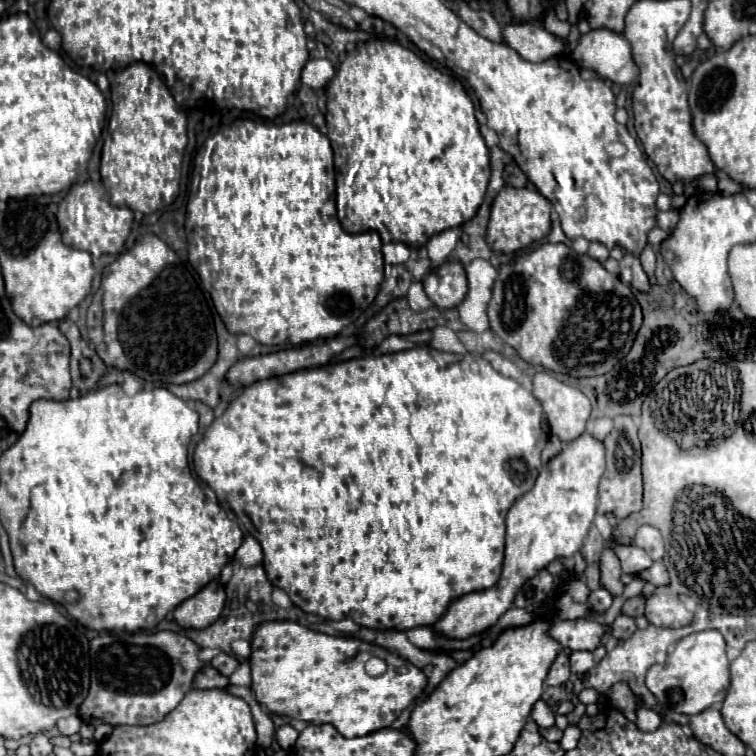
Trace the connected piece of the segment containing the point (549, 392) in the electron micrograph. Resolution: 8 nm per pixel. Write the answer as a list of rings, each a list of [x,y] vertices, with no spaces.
[[[540,371],[534,375],[534,395],[542,403],[550,431],[560,441],[568,443],[584,433],[590,417],[590,401],[580,389]]]

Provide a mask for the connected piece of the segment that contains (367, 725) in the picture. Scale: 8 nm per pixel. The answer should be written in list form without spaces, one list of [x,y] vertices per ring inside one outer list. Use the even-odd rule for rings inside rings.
[[[264,621],[256,627],[250,641],[252,653],[250,653],[250,671],[252,671],[252,689],[256,695],[256,701],[268,709],[270,713],[288,717],[288,719],[300,719],[314,725],[330,723],[334,725],[344,737],[362,737],[372,731],[390,727],[396,717],[412,705],[418,695],[424,689],[424,673],[416,669],[406,659],[392,655],[384,647],[370,645],[366,641],[360,641],[356,637],[344,637],[344,635],[326,635],[312,631],[296,621]],[[376,655],[386,661],[388,669],[384,675],[370,677],[364,671],[366,661]]]

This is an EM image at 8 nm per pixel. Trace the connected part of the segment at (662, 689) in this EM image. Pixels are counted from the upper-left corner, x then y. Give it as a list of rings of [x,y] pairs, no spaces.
[[[706,629],[706,631],[698,631],[692,635],[682,637],[676,647],[668,653],[666,663],[662,665],[652,665],[646,673],[646,687],[656,695],[658,703],[662,707],[674,709],[676,713],[686,713],[686,715],[696,715],[712,705],[718,705],[724,701],[728,687],[730,687],[730,671],[728,671],[728,663],[730,670],[730,663],[734,661],[734,657],[738,655],[736,647],[726,645],[726,639],[716,631],[716,629]]]

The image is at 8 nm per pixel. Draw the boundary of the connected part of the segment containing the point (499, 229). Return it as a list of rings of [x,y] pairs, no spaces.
[[[504,187],[492,205],[492,215],[486,233],[490,249],[498,253],[514,253],[518,249],[532,245],[534,241],[540,241],[550,233],[550,213],[552,213],[550,201],[538,191],[530,191],[526,187],[524,189]]]

